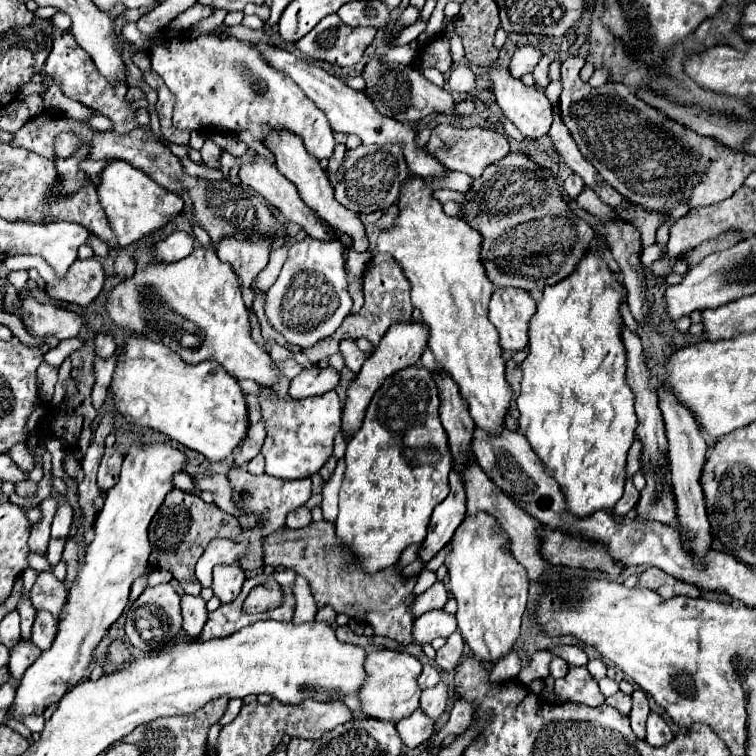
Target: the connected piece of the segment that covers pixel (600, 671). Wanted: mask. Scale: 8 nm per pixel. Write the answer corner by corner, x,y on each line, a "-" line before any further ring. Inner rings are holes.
591,659
587,663
587,669
589,669
589,673
593,675
595,681
601,681
607,675
607,667
605,667
605,663
601,659

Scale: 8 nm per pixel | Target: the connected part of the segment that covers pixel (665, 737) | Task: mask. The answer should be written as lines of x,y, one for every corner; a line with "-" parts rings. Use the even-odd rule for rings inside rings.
651,711
647,717
647,743
653,747
661,747
671,739
673,739
673,733
665,723
665,719
657,711

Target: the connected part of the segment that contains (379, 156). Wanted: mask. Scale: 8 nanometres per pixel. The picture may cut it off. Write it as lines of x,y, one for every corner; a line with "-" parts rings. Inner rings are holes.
361,145
357,149
347,149
339,171
329,173
329,181
335,189
335,199
343,207
359,215
369,215
373,211
383,211
395,205
401,181
405,177
407,177
407,163
403,159
403,151
399,145
383,145
383,147

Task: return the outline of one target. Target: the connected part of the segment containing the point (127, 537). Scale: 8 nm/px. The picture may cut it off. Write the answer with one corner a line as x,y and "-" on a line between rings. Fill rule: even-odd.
133,445
123,459
121,479
107,491
103,509
99,511
93,529
95,539
81,555
81,567
73,583
67,585
67,601
59,615
59,629
53,645
41,651
39,659
25,671
19,681
17,695
7,715
13,719
27,715
41,715
45,707
57,703
69,689
73,689
83,677
93,659
99,641
107,635
109,627
121,617
131,583
145,571
151,555
151,543
147,529
151,517
161,507
165,495
173,489
171,477
183,471
185,455
171,445

